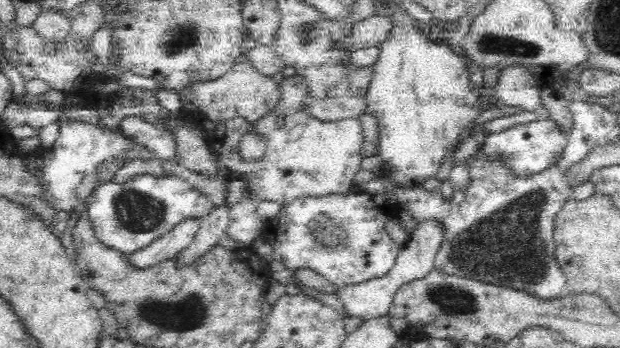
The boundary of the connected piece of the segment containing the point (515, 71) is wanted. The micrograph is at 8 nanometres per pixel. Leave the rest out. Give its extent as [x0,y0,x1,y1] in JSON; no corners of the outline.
[495,66,544,113]

